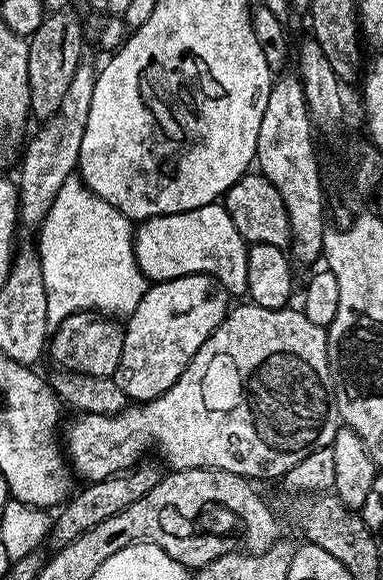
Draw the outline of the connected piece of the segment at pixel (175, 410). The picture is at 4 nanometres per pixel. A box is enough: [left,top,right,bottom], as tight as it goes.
[63,301,339,483]

